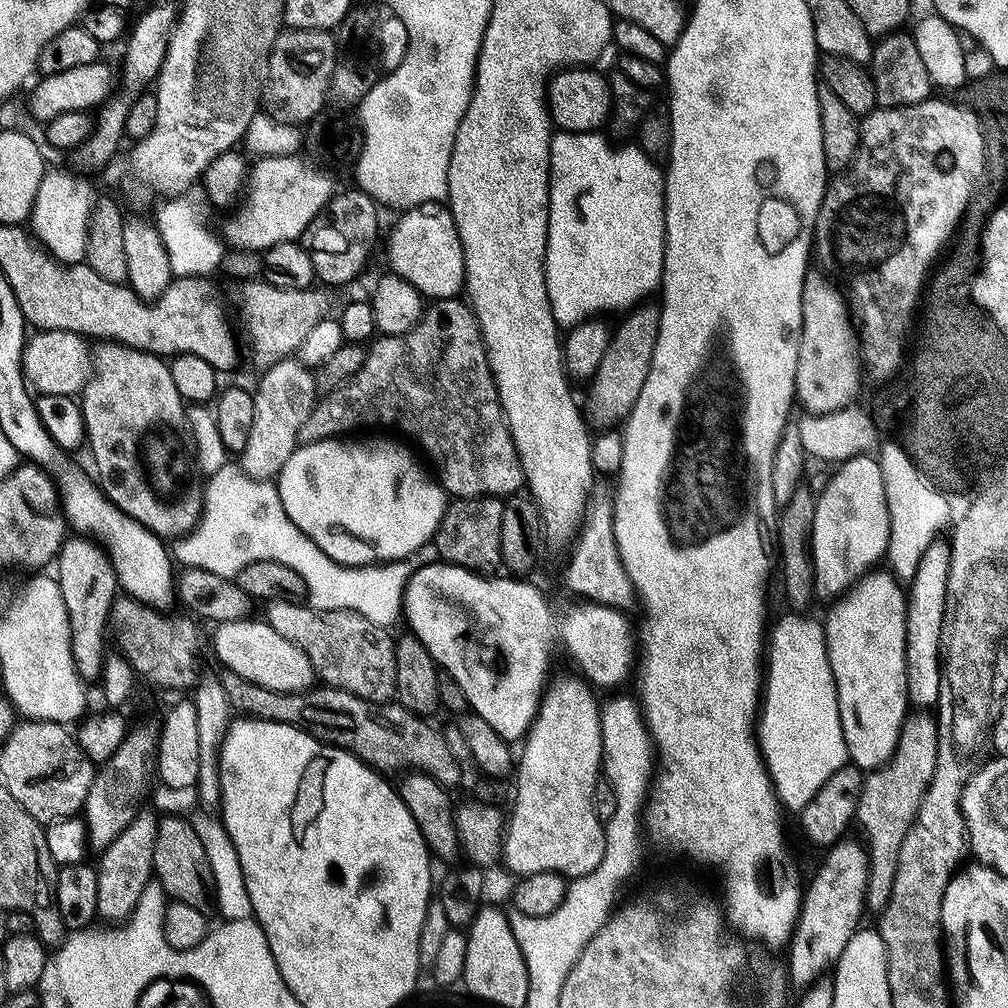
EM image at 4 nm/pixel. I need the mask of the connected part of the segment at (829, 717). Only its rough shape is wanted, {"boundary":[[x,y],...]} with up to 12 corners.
{"boundary":[[823,623],[771,625],[758,743],[799,810],[849,763]]}

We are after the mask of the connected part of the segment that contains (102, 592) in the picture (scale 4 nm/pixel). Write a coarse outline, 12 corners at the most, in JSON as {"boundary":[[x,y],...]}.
{"boundary":[[67,537],[56,579],[75,668],[103,677],[118,581],[107,551]]}

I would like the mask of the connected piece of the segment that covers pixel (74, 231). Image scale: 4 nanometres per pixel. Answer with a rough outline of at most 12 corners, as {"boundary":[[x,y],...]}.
{"boundary":[[45,171],[30,217],[62,264],[84,260],[98,196],[87,175]]}

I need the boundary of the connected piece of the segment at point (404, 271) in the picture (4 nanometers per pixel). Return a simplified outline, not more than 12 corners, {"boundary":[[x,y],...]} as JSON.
{"boundary":[[444,206],[407,209],[391,271],[432,300],[459,297],[464,247]]}

